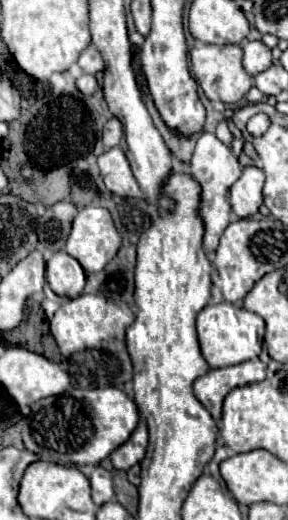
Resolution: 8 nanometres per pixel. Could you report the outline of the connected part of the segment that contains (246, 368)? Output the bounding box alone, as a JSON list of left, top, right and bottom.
[193,358,267,420]

